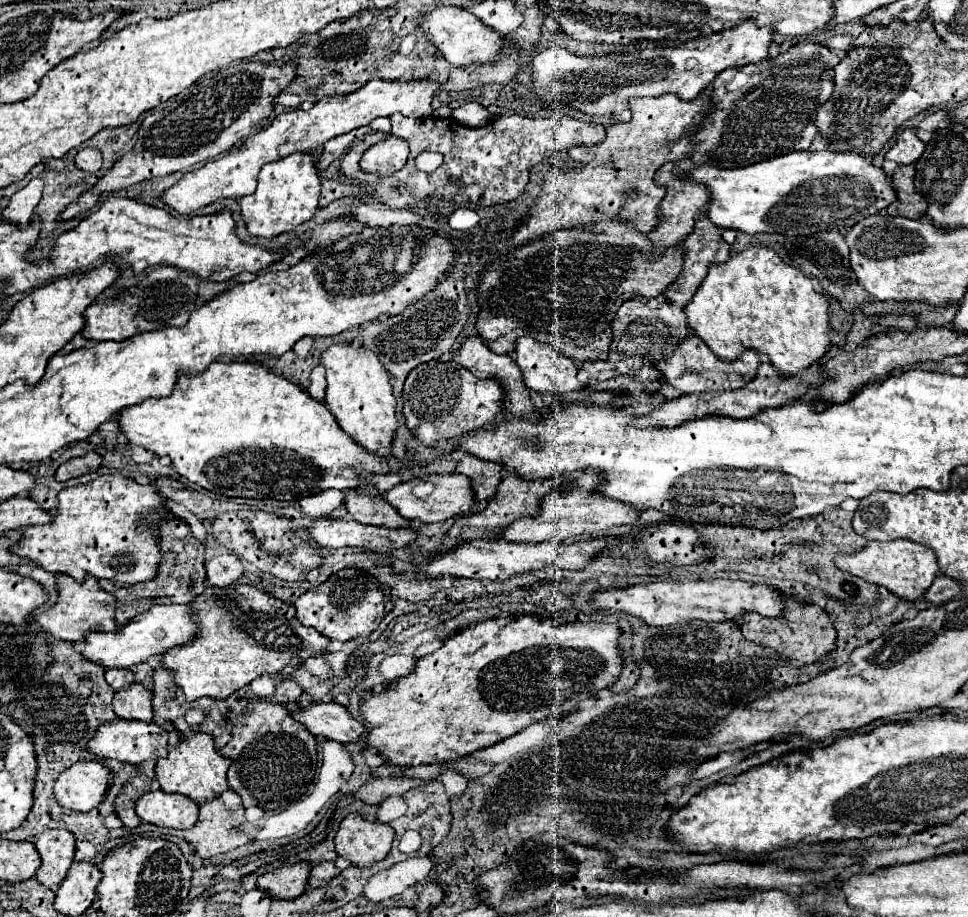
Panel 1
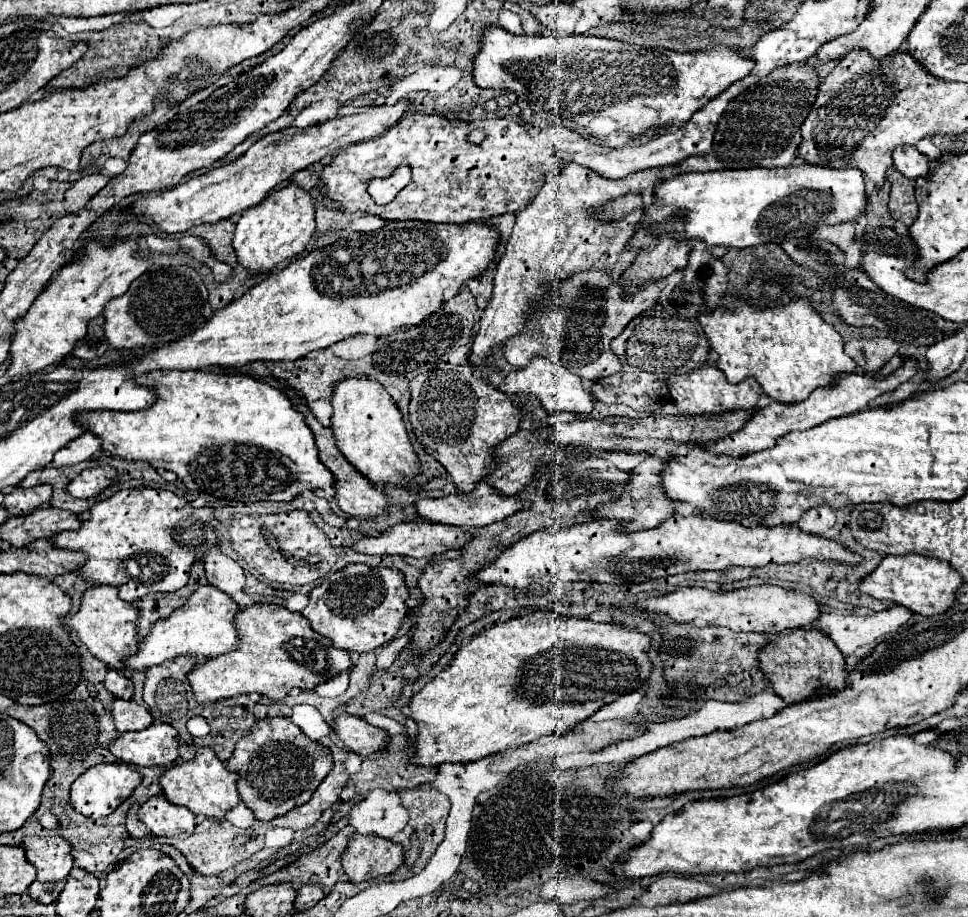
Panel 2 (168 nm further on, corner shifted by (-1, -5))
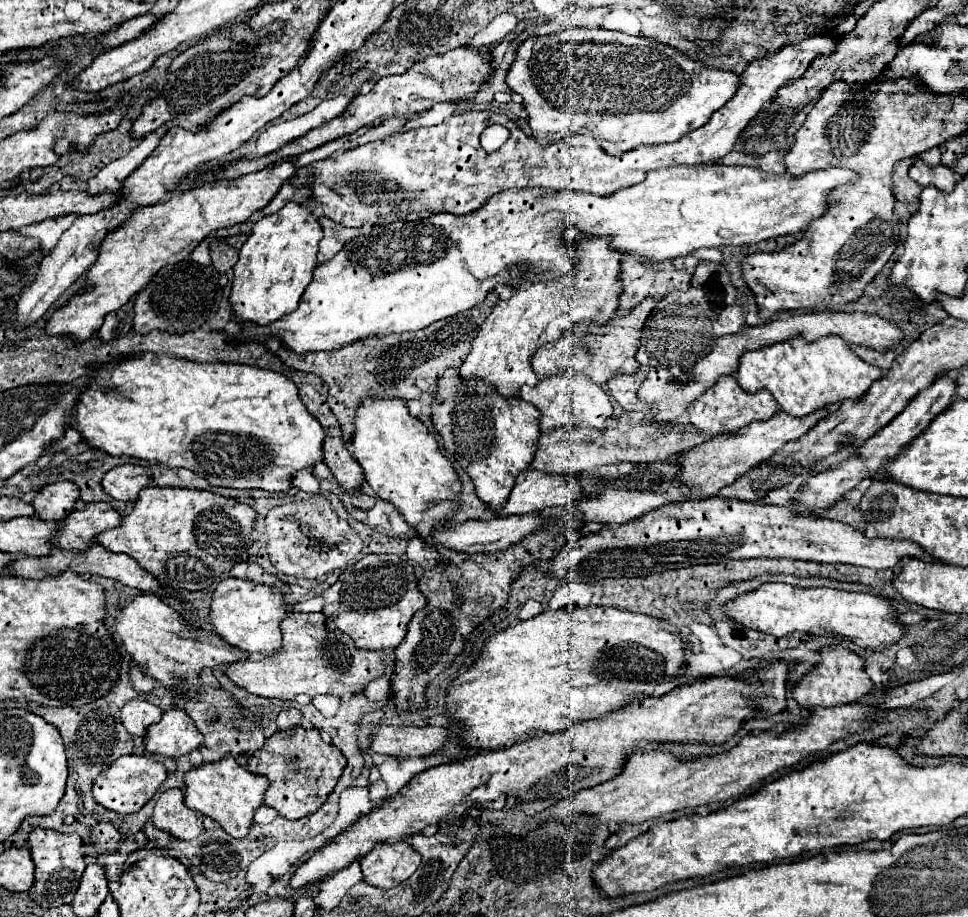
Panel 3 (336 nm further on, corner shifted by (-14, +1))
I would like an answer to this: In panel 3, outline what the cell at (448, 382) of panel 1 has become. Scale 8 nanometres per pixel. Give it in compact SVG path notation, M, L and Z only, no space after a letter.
M447 369L445 375L439 379L437 397L433 403L433 425L437 433L443 437L447 453L455 457L455 461L467 471L467 475L473 479L477 495L483 503L487 503L487 509L501 509L507 503L507 497L511 495L511 489L515 487L515 477L525 471L533 457L535 457L535 445L541 435L539 431L539 411L531 403L525 403L519 397L513 397L511 401L505 401L499 393L495 393L493 387L487 387L479 379L461 379L457 375L457 369Z

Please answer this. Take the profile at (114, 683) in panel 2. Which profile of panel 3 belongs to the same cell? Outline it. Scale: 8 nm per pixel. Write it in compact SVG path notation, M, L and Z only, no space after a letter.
M137 665L131 667L129 677L131 677L131 685L137 691L141 691L141 693L147 693L147 691L151 691L157 685L157 681L153 677L147 677L147 673L143 673L143 669L139 669Z

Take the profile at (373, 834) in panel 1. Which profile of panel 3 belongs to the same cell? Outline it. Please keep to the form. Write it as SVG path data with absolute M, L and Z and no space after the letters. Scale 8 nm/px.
M379 843L361 859L361 871L369 885L389 889L409 879L419 863L421 857L409 843Z

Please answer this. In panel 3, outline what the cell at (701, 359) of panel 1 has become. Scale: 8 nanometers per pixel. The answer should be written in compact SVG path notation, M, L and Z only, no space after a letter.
M727 375L727 377L721 377L701 397L697 397L697 401L691 403L689 419L695 429L713 437L713 435L735 433L753 421L767 421L775 415L775 411L777 411L777 401L775 401L775 397L771 397L769 391L747 393L737 385L737 379L733 375Z

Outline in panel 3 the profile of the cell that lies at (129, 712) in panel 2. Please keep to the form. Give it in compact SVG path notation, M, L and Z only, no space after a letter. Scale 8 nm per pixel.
M131 699L121 709L121 723L135 737L145 737L147 727L159 721L161 721L161 709L143 699Z

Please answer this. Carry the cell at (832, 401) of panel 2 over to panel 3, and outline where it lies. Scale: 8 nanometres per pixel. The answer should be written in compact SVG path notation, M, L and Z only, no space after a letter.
M821 409L807 417L791 417L783 411L777 411L769 421L755 421L755 423L739 429L737 433L711 437L709 441L693 447L687 455L681 455L677 459L677 463L683 465L683 473L679 475L679 479L683 481L683 485L687 485L691 489L691 499L703 499L703 497L717 495L717 491L723 487L729 487L737 479L737 475L749 471L751 467L759 465L763 459L771 457L787 441L793 441L801 435L805 435L827 413L829 413L829 409Z

